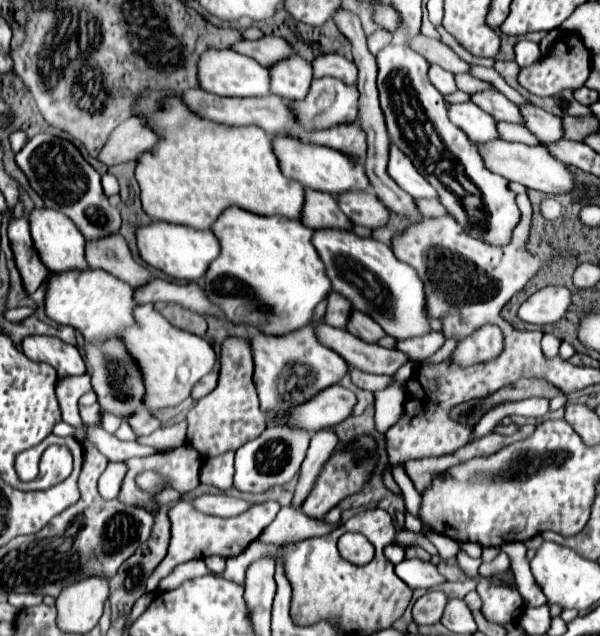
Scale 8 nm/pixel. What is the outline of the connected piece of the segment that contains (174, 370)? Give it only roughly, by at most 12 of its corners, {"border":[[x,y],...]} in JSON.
{"border":[[152,304],[120,340],[144,374],[150,412],[178,406],[212,370],[204,338]]}

